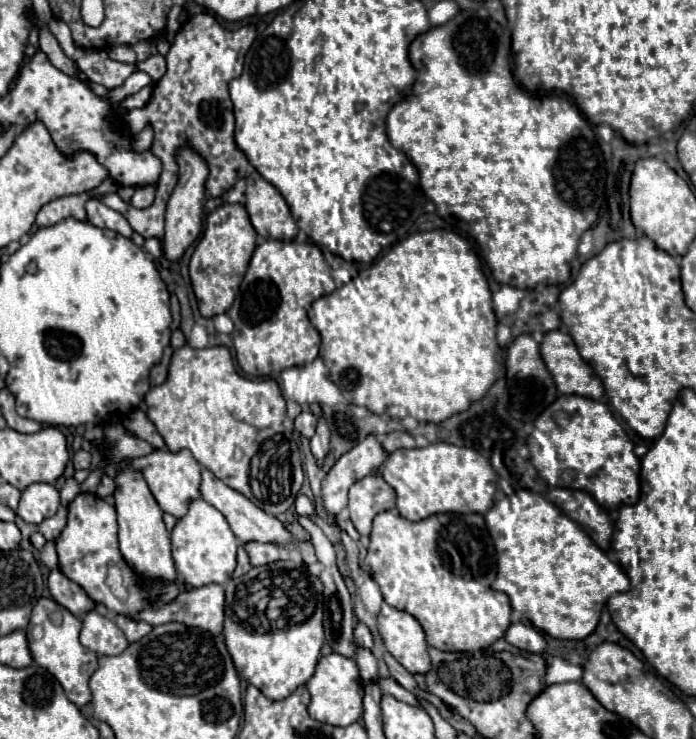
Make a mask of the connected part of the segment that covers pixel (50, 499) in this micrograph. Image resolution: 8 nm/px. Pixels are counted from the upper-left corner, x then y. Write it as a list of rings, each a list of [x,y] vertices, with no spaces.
[[[35,482],[21,494],[17,514],[29,524],[41,524],[45,518],[55,516],[59,508],[59,492],[53,484]]]

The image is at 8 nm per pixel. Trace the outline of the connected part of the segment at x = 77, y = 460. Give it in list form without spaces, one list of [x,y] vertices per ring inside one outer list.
[[[85,450],[75,452],[75,456],[73,456],[73,466],[75,466],[75,470],[87,470],[87,468],[91,466],[91,454],[85,452]]]

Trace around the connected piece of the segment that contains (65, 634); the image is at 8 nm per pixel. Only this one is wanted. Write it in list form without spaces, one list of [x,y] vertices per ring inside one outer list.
[[[39,598],[37,606],[33,606],[33,614],[31,614],[26,632],[29,650],[35,664],[49,670],[61,682],[65,696],[73,704],[83,708],[91,700],[91,690],[87,682],[91,674],[97,670],[97,654],[79,642],[81,620],[75,618],[63,606],[59,606],[53,598]]]

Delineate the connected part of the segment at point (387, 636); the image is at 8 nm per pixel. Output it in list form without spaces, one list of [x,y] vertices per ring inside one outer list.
[[[383,604],[377,616],[377,630],[387,652],[403,664],[407,672],[425,674],[431,668],[423,628],[411,614]]]

